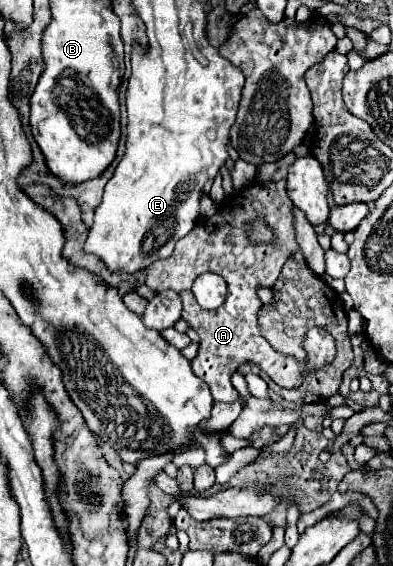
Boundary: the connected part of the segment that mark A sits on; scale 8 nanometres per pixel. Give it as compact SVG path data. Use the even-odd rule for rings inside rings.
M286 181L268 183L268 185L250 185L246 191L236 191L232 197L234 211L224 213L218 211L214 217L204 219L196 225L192 233L178 241L178 249L174 255L182 255L182 263L202 263L204 271L220 273L228 283L226 305L216 311L202 309L192 291L184 289L182 293L182 319L190 323L190 327L200 335L200 351L192 361L192 371L204 379L212 391L214 401L236 401L238 391L232 387L232 373L244 363L258 365L274 383L280 387L298 387L306 373L320 369L331 363L336 355L334 338L325 329L313 327L308 331L303 343L307 350L305 365L296 363L294 357L284 357L274 351L272 345L258 333L258 311L262 309L262 301L258 297L260 287L272 287L284 263L300 249L292 225L292 201L288 199ZM258 217L266 221L266 225L274 231L272 243L252 243L248 239L248 225L252 225ZM182 243L182 249L180 249Z

